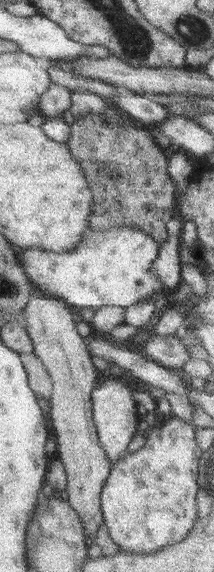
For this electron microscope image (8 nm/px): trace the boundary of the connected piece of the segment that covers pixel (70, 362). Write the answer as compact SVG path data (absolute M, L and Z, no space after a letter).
M42 291L31 294L22 310L21 321L29 333L34 353L45 364L54 383L53 399L48 408L57 438L57 457L64 463L68 474L66 493L71 507L78 511L87 537L95 540L99 527L106 523L102 510L102 493L110 478L112 464L99 442L98 428L93 411L93 390L97 387L98 370L85 343L77 331L74 315L78 312L67 302L47 296Z

